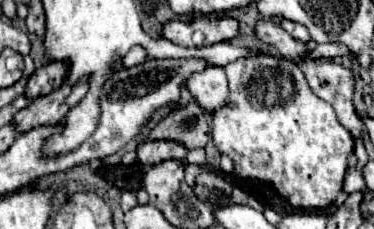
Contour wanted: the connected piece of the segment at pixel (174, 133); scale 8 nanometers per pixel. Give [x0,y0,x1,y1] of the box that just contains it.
[150,102,210,148]

